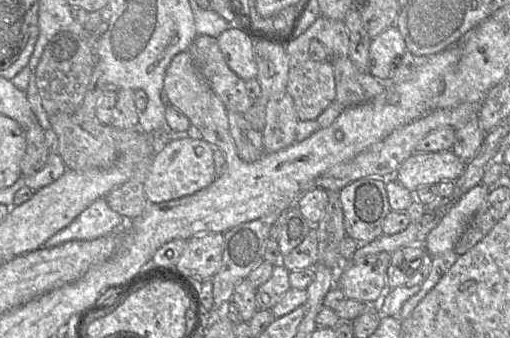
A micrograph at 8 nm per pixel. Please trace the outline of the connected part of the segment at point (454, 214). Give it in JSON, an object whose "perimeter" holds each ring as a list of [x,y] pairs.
{"perimeter":[[[479,183],[454,203],[438,225],[427,235],[424,246],[432,257],[454,249],[472,218],[484,204],[489,188]]]}

